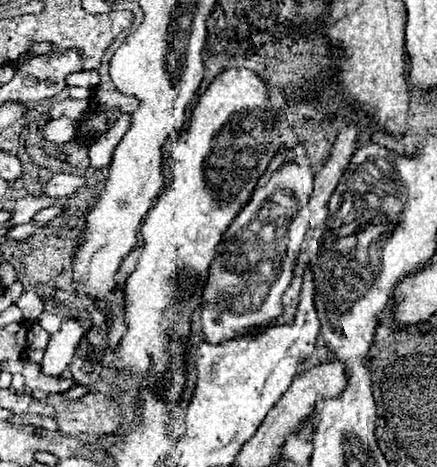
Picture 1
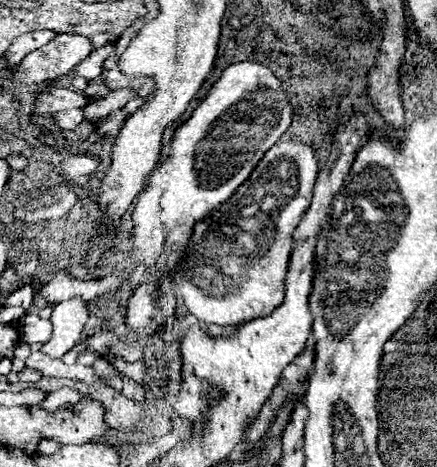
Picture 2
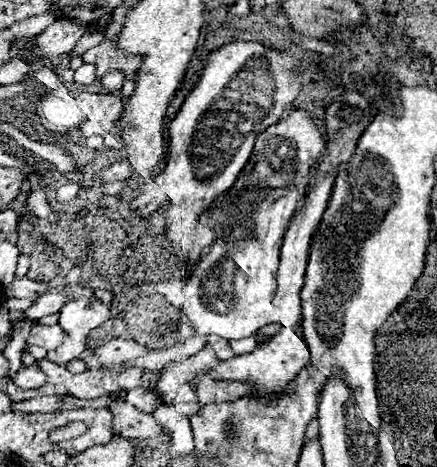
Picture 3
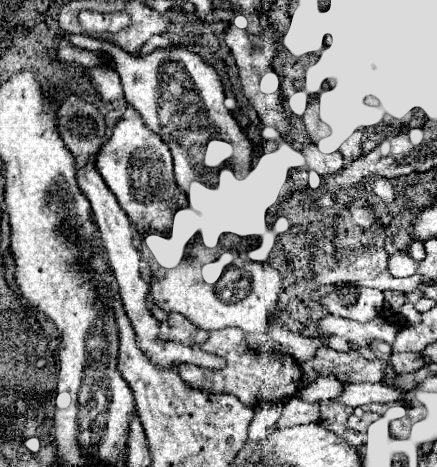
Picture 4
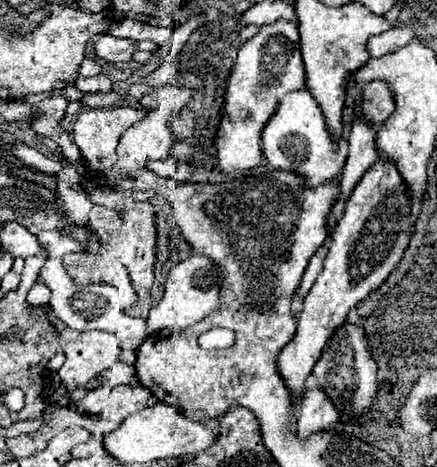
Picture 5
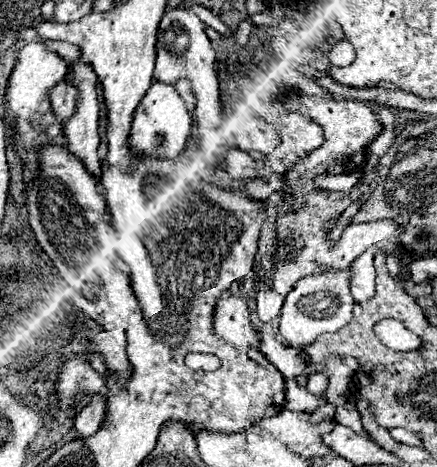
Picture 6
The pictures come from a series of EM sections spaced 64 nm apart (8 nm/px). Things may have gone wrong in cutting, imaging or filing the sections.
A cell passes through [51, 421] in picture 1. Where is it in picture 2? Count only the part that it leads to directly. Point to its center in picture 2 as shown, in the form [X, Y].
[63, 396]

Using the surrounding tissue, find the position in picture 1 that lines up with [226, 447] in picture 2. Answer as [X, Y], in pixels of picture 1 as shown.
[228, 455]

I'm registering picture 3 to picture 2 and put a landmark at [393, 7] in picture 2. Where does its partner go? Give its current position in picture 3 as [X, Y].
[385, 4]

